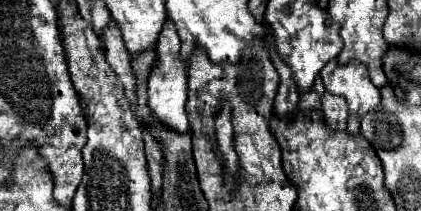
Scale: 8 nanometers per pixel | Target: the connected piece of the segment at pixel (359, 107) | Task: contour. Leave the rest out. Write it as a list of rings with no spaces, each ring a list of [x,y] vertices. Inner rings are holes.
[[[330,61],[320,71],[320,77],[328,93],[346,99],[350,115],[364,117],[382,101],[380,89],[372,85],[368,69],[362,63],[350,61],[348,65],[340,65],[338,61]]]

